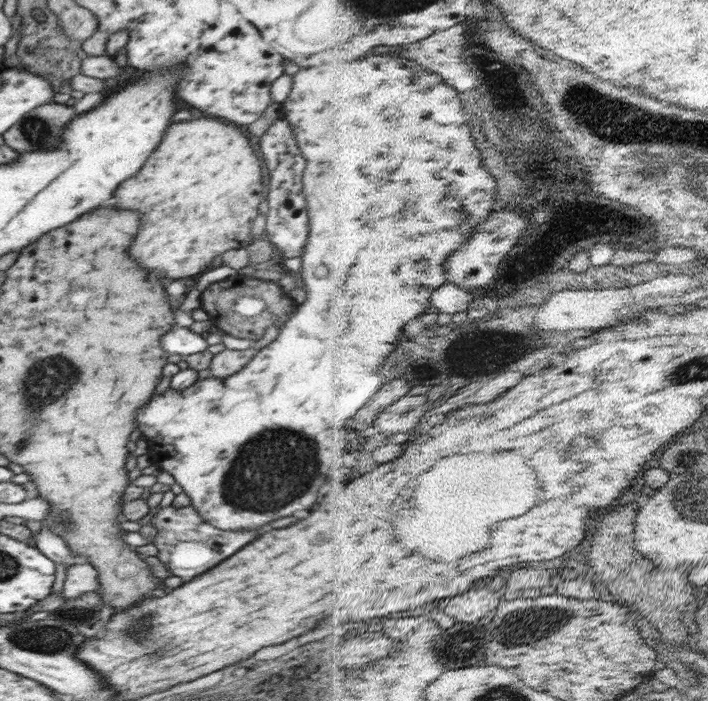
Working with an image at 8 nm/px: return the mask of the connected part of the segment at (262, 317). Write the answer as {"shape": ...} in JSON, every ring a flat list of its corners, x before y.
{"shape":[[230,276,210,284,201,294,201,305,212,323,220,330,233,337,252,339,256,342,263,337,270,325,280,323,280,316,271,313,264,300,256,297,252,287,242,284,245,279,251,279,251,276]]}

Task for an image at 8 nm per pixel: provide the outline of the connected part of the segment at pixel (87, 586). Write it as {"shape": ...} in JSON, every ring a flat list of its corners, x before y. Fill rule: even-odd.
{"shape":[[78,562,66,569,66,579,60,595,64,599,76,598,86,592,94,592,101,586,98,571,88,562]]}

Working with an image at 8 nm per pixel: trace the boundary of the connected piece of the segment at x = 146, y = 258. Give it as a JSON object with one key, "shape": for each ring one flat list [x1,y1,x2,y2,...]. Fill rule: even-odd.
{"shape":[[210,117,186,124,172,124,158,150,150,154,150,162,146,162,144,170,124,182,114,194,118,208,136,210,142,218,138,238,130,246,130,256,134,256,138,264,150,268,152,272,166,272,165,279,181,279,204,273,208,264,220,254,233,249,245,249,254,240,252,225,258,218,260,202,267,196,267,187,262,182,262,162,242,130,237,125,230,126,220,120]]}

